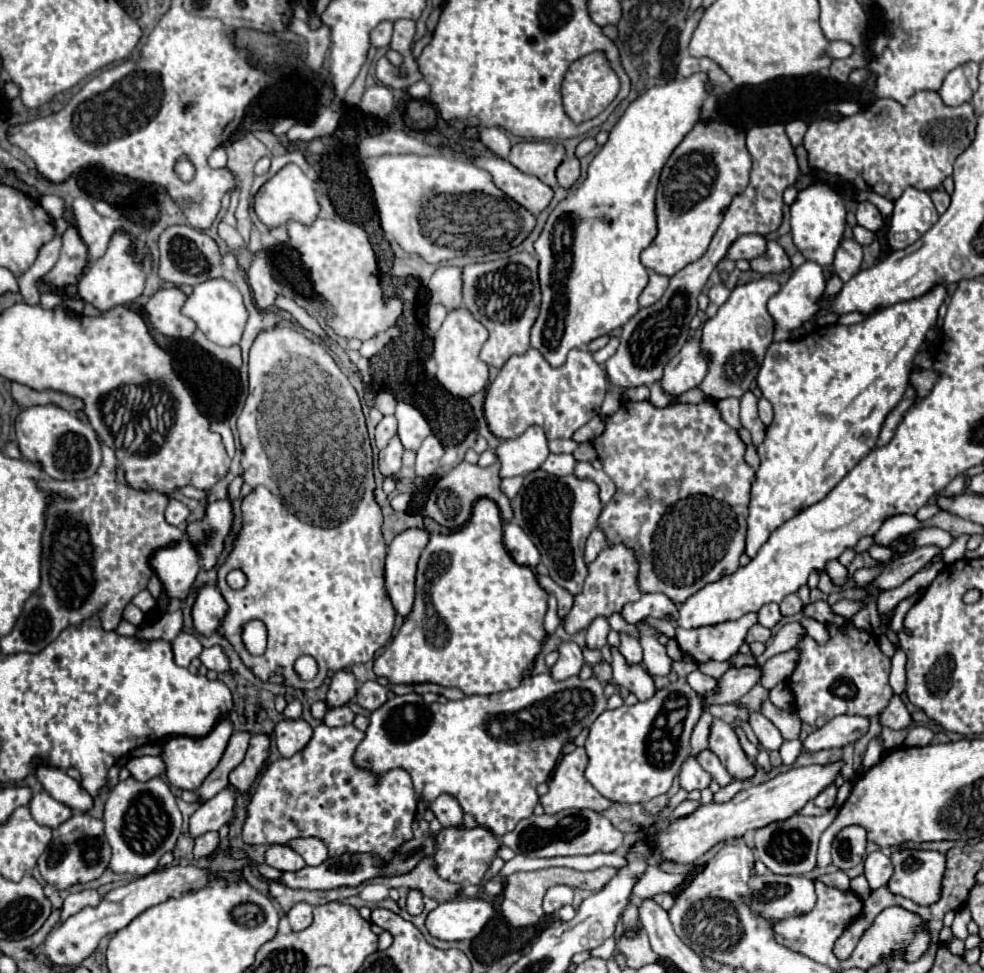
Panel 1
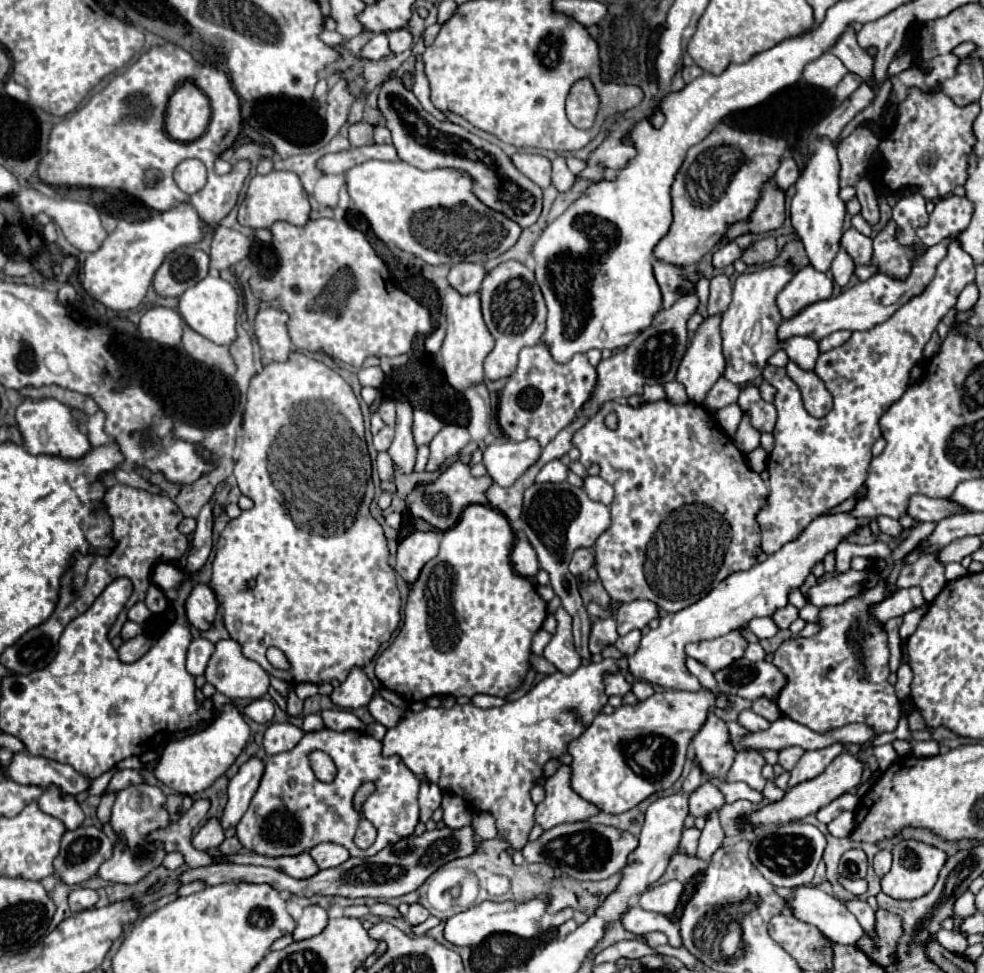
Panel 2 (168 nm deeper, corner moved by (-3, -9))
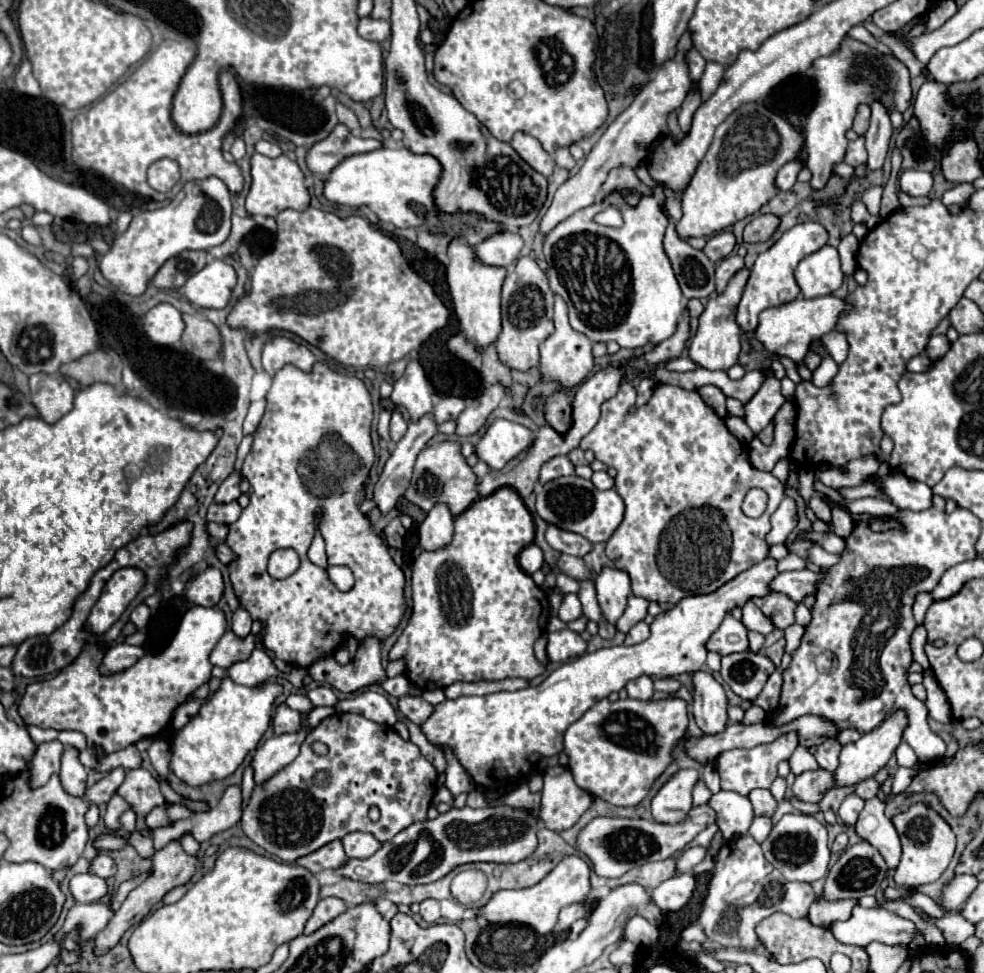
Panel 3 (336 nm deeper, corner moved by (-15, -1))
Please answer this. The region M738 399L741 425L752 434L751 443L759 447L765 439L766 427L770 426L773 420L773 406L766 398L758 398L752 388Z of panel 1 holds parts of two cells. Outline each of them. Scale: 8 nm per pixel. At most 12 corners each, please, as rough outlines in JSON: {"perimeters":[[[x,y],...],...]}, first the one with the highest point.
{"perimeters":[[[752,388],[740,400],[742,427],[759,447],[766,427],[758,416],[758,398]],[[766,398],[758,402],[758,416],[765,427],[773,420],[773,406]]]}

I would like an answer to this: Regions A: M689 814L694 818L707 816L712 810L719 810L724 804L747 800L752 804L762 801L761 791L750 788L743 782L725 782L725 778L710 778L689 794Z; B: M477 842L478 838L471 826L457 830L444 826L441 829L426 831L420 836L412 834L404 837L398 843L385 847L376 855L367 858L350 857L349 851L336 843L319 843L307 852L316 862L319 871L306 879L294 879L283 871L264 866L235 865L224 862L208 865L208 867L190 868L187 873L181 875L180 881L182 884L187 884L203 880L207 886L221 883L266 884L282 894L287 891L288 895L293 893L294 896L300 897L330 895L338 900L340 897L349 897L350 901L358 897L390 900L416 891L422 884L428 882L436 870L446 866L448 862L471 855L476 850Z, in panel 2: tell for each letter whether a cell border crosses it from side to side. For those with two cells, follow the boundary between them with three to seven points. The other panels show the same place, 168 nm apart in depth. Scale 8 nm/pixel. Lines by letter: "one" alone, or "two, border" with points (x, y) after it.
A: two, border (708, 780), (721, 793), (725, 803)
B: two, border (349, 857), (337, 866), (319, 870)

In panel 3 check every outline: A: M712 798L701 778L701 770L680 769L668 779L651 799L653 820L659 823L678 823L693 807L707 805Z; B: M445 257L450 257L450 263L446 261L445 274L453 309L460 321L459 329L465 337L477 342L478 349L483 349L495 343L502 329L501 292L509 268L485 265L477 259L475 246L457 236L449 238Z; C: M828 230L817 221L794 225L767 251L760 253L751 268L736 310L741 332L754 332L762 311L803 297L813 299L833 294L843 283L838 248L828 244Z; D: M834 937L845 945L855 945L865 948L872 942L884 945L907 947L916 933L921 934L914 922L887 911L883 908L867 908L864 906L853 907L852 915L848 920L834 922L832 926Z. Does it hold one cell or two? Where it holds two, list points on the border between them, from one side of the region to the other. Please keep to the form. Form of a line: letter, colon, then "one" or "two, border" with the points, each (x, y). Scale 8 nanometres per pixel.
A: two, border (702, 779), (693, 787), (693, 806)
B: one
C: two, border (827, 244), (808, 254), (795, 267), (794, 278), (801, 296)
D: one

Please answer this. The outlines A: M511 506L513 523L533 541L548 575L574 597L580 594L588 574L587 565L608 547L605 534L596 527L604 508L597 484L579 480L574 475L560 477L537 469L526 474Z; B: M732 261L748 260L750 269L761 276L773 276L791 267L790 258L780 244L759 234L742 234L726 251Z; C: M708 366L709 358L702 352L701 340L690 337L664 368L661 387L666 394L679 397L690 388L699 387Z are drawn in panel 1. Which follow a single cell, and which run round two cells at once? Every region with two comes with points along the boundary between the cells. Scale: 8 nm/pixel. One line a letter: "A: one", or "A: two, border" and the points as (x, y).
A: two, border (596, 527), (590, 532), (584, 543), (583, 560), (587, 564)
B: two, border (767, 238), (765, 240), (764, 252), (756, 255), (749, 261)
C: one

